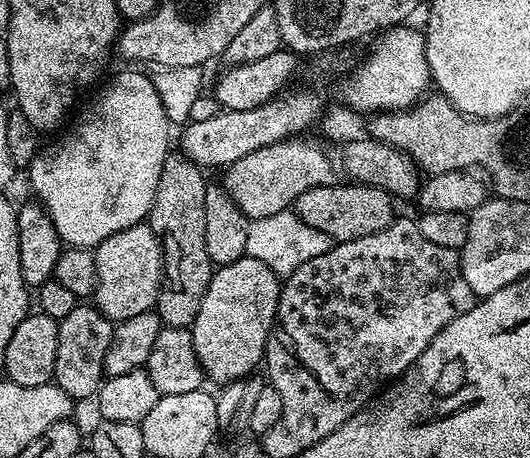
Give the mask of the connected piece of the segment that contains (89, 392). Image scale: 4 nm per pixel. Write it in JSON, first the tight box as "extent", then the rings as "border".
{"extent":[53,302,115,401],"border":[[[87,302],[76,303],[75,309],[69,314],[65,314],[65,318],[59,321],[59,329],[57,330],[57,362],[55,363],[55,375],[53,383],[61,390],[65,390],[65,394],[69,394],[72,401],[87,400],[98,393],[99,388],[103,385],[105,373],[105,354],[109,354],[109,342],[115,333],[115,324],[108,320],[98,308]]]}

